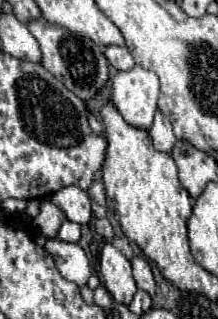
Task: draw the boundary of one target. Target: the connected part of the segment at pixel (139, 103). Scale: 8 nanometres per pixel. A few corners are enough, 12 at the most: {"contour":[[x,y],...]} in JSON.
{"contour":[[142,67],[118,71],[112,103],[126,123],[150,129],[158,77]]}

